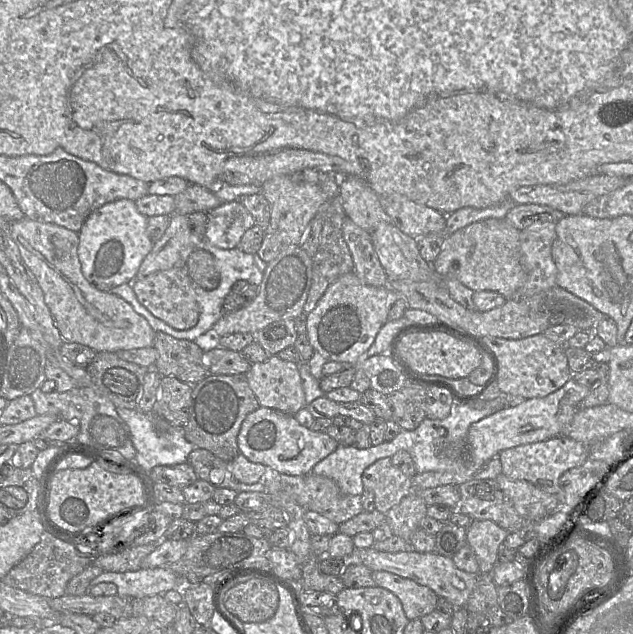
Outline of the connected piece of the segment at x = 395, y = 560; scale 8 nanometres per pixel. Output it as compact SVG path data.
M354 547L354 553L350 559L362 563L371 571L387 571L424 585L435 592L438 597L443 597L448 600L455 608L465 606L476 585L477 574L470 574L460 570L455 566L451 558L435 552L419 553L407 549L390 553L375 550L372 547L363 549L355 549Z

